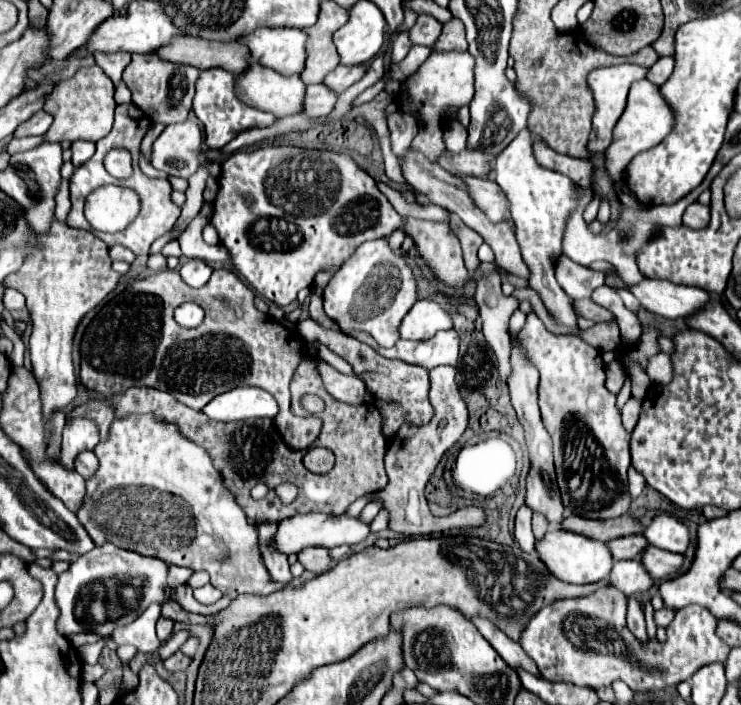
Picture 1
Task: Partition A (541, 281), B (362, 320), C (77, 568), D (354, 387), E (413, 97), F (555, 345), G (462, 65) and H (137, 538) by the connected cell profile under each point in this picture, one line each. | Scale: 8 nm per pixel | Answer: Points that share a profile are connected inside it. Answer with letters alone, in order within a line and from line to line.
A
B
C
D
E G
F
H

